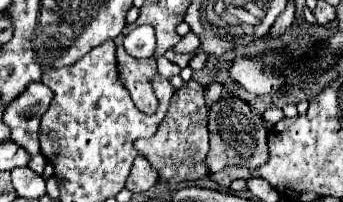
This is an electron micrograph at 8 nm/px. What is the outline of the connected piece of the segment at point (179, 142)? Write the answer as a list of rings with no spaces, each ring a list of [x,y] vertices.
[[[188,80],[174,92],[168,114],[164,116],[158,132],[152,138],[136,140],[134,148],[152,164],[158,172],[158,182],[176,186],[182,182],[194,182],[208,174],[204,156],[208,154],[208,106],[204,100],[204,86],[196,80]]]

